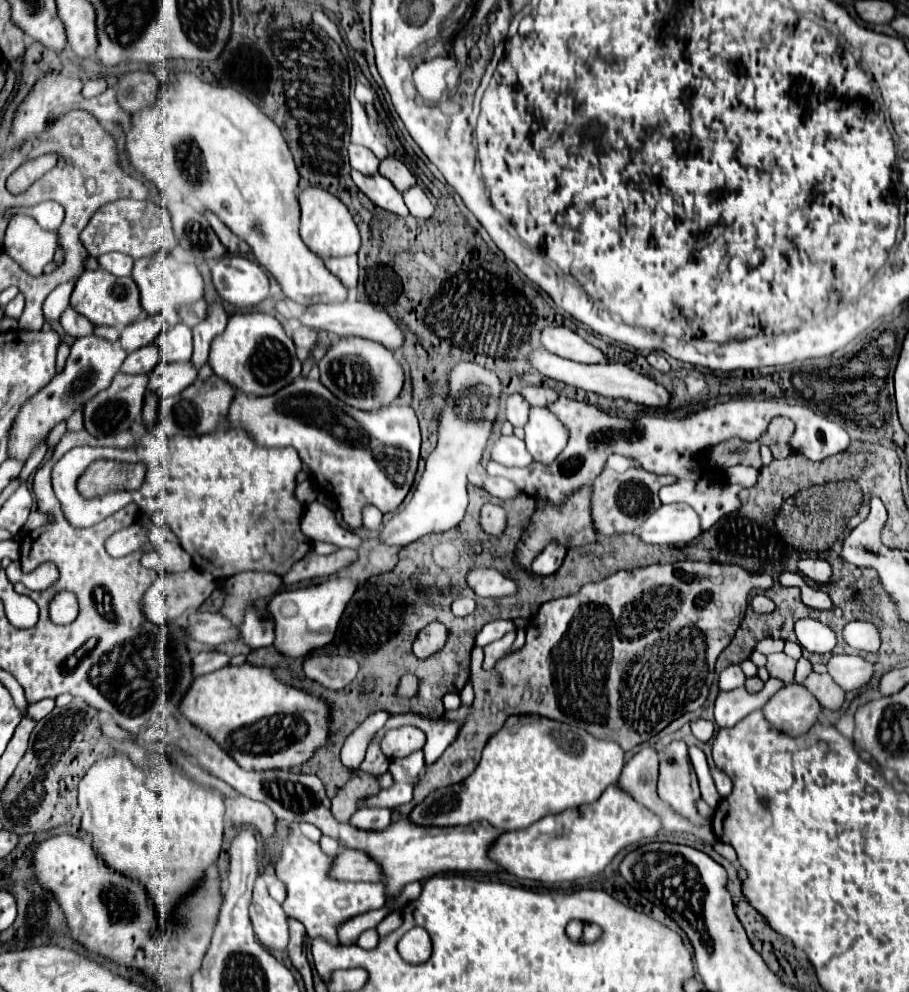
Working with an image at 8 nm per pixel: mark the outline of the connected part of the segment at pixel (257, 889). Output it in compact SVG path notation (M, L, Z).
M260 872L254 884L254 896L250 904L250 920L258 940L268 948L286 950L288 944L288 916L282 906L270 898L264 874Z

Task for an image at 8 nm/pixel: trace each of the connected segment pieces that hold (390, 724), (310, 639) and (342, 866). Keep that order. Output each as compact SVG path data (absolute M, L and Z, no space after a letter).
M408 712L408 714L390 716L386 726L384 726L384 730L396 728L396 726L404 726L404 724L414 724L420 730L424 730L424 734L428 736L428 742L424 746L426 764L432 764L448 748L448 744L456 738L456 732L460 729L458 722L442 722L442 718L432 720L432 718Z
M330 578L318 586L298 588L298 590L288 590L288 592L284 590L276 594L268 604L268 612L272 612L272 618L276 620L276 638L272 646L282 656L302 658L330 644L334 640L334 632L338 628L340 616L356 588L358 584L348 578Z
M342 850L332 862L328 876L340 882L380 882L380 866L358 850Z

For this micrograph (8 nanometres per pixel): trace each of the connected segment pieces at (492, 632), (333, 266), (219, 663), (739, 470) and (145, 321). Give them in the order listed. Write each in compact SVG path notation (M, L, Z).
M496 620L496 622L490 622L482 628L482 632L476 636L476 646L484 648L486 644L494 642L494 640L500 640L504 634L516 630L514 622L512 620Z
M356 254L340 256L340 258L326 258L324 264L334 276L338 276L342 280L342 284L348 288L350 296L354 298L356 284L358 284L358 258L356 258Z
M202 652L202 654L196 654L192 658L192 672L194 676L200 676L200 674L208 674L208 672L214 672L218 668L224 668L228 664L228 656L226 654L220 654L220 652Z
M744 465L732 466L726 471L728 476L728 482L731 484L740 484L744 488L752 488L756 484L756 476L758 476L758 470L754 468L748 468Z
M146 316L146 318L140 318L132 324L128 324L122 334L120 334L120 344L124 346L126 352L132 352L132 350L138 350L142 346L148 346L154 342L154 338L162 332L164 324L158 324L154 316Z

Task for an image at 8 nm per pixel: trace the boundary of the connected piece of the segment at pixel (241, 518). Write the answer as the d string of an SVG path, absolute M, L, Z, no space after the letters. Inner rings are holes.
M136 420L132 432L134 444L124 450L80 446L66 452L52 466L52 486L70 524L78 528L94 526L130 502L146 514L166 512L168 526L180 540L180 546L192 556L192 566L216 574L216 580L226 580L246 570L286 576L312 550L312 540L300 530L304 506L294 496L300 458L292 446L256 446L240 428L192 438L168 438ZM98 458L142 462L146 466L144 484L136 492L112 492L102 498L84 500L76 490L76 482Z

